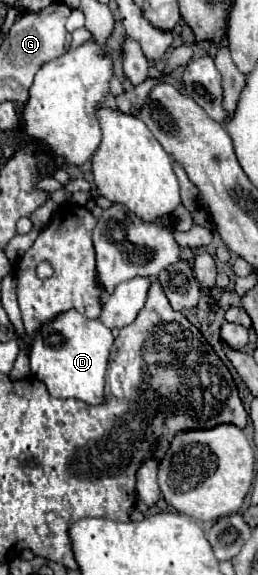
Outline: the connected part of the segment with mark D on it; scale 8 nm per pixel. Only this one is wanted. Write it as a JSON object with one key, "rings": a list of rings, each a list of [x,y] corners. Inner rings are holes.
{"rings":[[[70,309],[56,315],[36,331],[32,337],[30,369],[40,381],[46,383],[54,397],[80,399],[88,405],[98,405],[104,399],[104,375],[112,343],[114,337],[106,325]]]}

